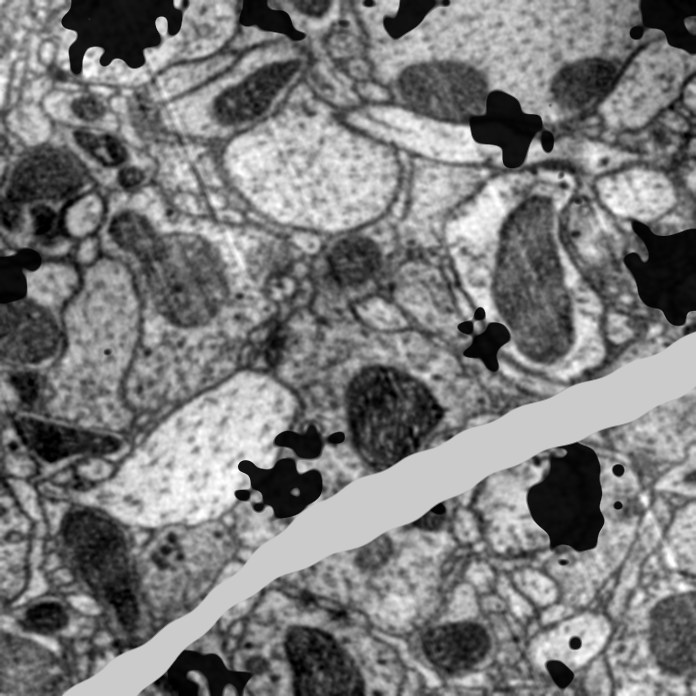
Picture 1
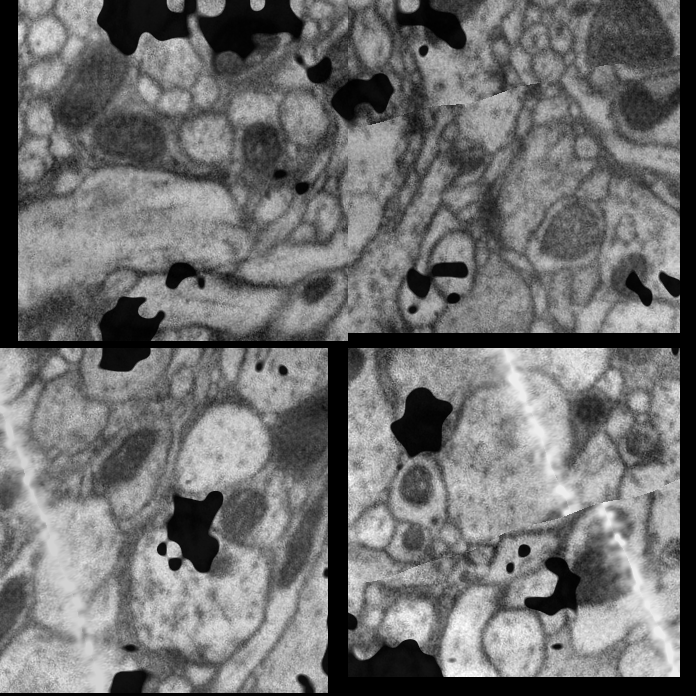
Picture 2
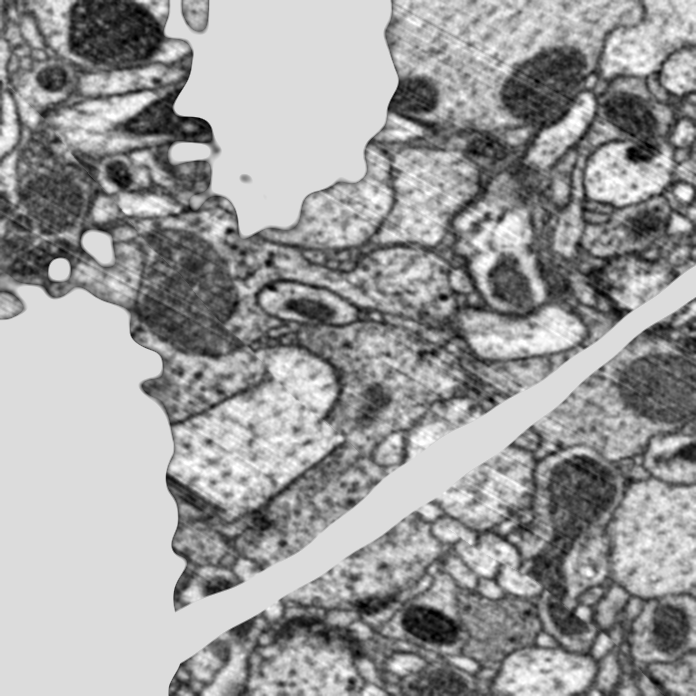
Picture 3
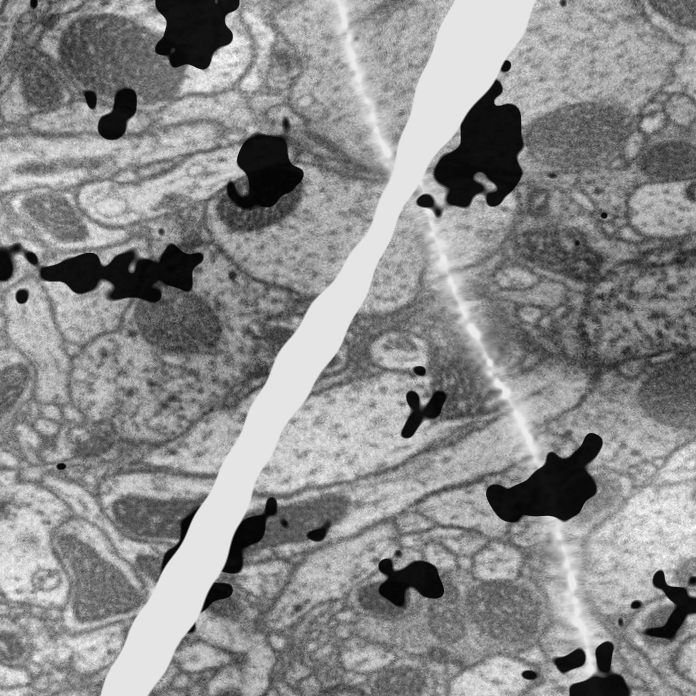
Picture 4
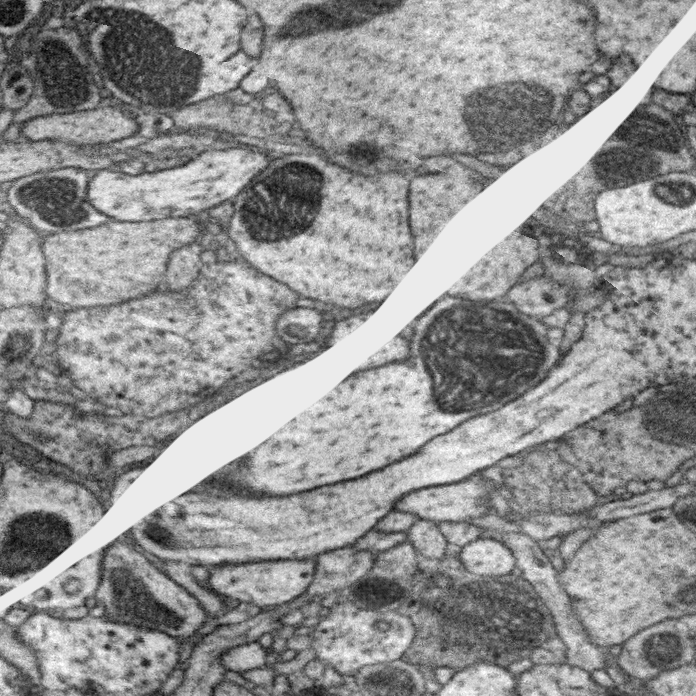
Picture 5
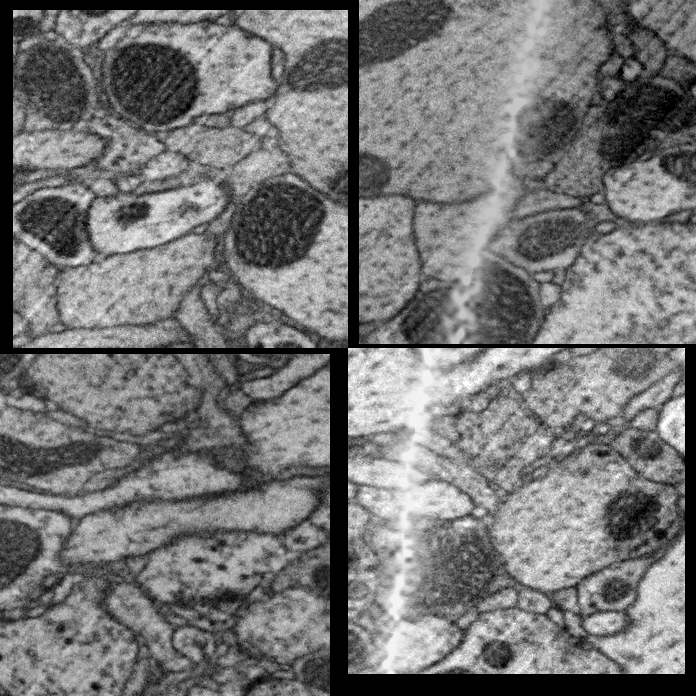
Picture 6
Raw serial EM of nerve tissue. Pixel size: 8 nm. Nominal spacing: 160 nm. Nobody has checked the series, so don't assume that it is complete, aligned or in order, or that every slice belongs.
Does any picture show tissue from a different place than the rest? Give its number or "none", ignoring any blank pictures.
2

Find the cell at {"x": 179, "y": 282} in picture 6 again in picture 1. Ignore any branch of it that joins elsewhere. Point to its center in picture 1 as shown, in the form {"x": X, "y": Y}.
{"x": 101, "y": 328}

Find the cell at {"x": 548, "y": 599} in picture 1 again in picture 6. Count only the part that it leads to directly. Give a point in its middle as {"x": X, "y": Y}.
{"x": 435, "y": 499}

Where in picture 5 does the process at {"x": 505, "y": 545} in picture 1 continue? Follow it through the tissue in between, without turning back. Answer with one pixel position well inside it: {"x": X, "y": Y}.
{"x": 459, "y": 502}

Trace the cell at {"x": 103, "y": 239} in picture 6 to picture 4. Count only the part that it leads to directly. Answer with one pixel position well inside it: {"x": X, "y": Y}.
{"x": 202, "y": 176}

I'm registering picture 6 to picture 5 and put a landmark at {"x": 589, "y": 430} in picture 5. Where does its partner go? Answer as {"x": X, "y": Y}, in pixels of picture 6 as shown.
{"x": 552, "y": 372}

